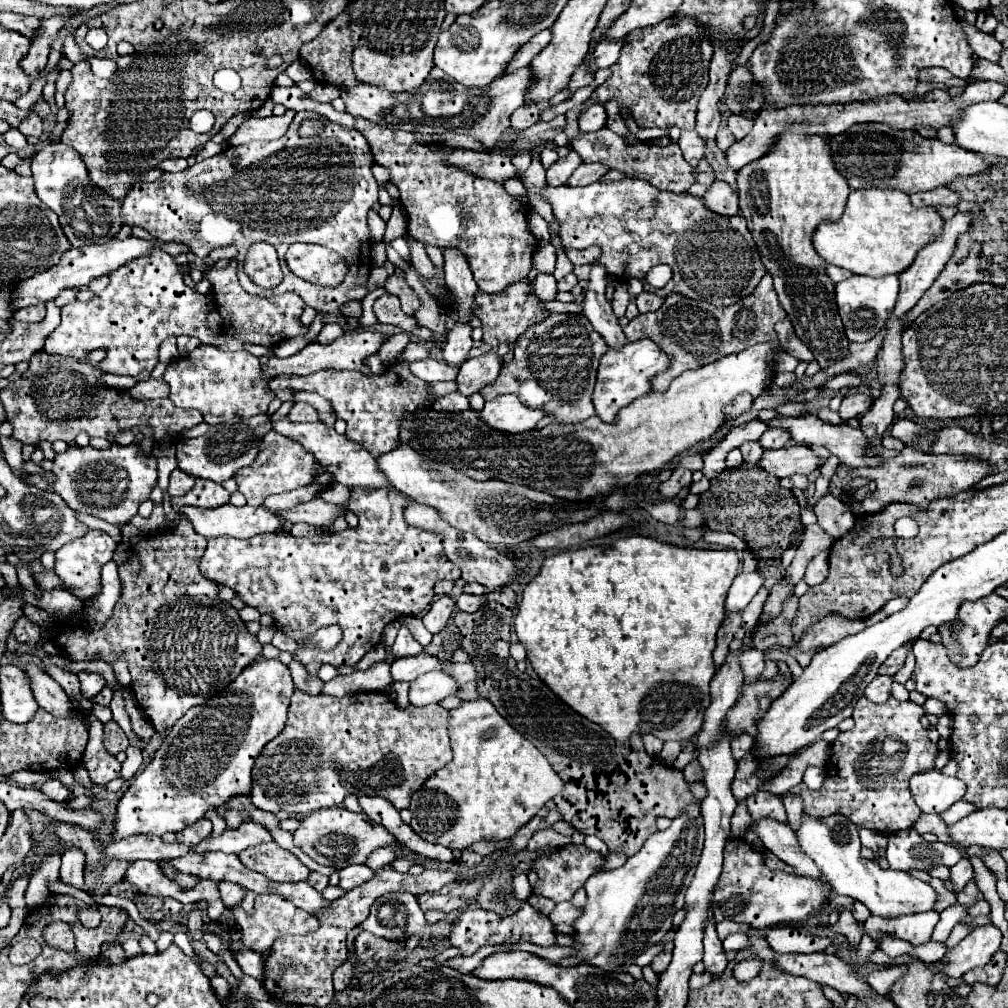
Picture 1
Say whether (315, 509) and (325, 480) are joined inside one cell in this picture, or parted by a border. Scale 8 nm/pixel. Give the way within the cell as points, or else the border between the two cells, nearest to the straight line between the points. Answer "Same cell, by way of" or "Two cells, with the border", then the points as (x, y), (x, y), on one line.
Two cells, with the border (278, 513), (279, 511), (286, 511), (298, 504), (313, 500), (320, 495)

